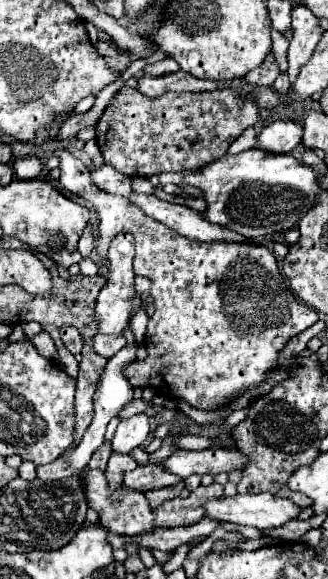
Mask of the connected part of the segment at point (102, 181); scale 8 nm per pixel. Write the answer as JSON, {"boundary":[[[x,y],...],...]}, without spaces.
{"boundary":[[[104,164],[104,166],[92,166],[90,168],[90,178],[94,182],[94,186],[98,186],[104,192],[110,194],[120,194],[126,196],[130,194],[130,176],[120,174],[118,170],[114,170],[114,166]]]}

